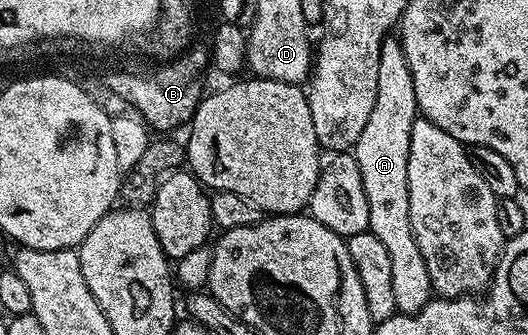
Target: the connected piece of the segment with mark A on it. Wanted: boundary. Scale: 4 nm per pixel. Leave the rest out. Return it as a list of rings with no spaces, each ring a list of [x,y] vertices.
[[[388,39],[381,47],[378,68],[377,99],[369,121],[357,139],[353,152],[357,167],[361,167],[361,183],[365,183],[365,199],[369,199],[369,232],[377,235],[389,251],[389,264],[393,270],[393,296],[401,313],[419,313],[433,300],[433,290],[425,258],[413,235],[409,215],[409,135],[417,116],[413,75],[405,59],[403,44]]]

